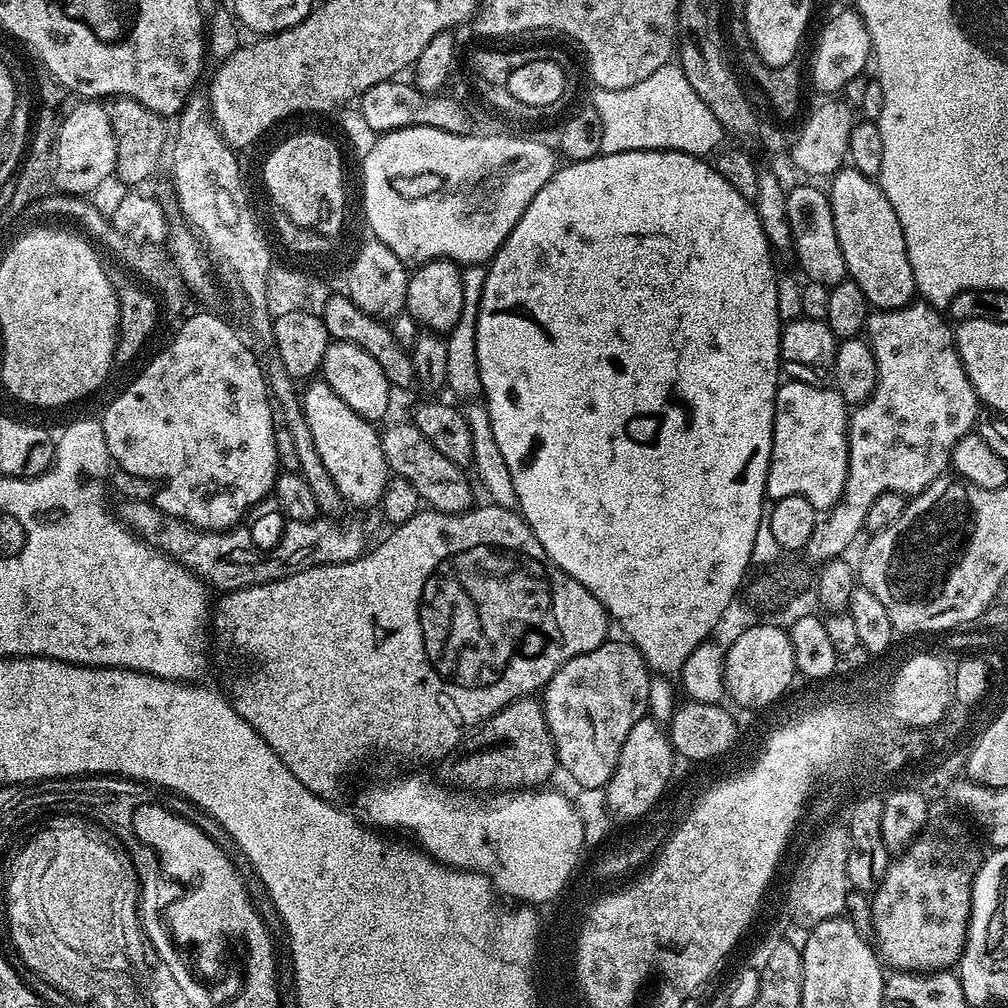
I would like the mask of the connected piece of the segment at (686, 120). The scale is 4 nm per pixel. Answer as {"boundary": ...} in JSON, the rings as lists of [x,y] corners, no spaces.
{"boundary":[[[679,63],[663,64],[650,78],[642,78],[642,82],[634,82],[626,90],[606,90],[596,88],[593,91],[591,107],[598,110],[598,118],[602,118],[602,153],[605,156],[619,152],[685,152],[691,156],[707,157],[713,150],[719,149],[722,129],[718,118],[710,110],[698,94],[694,94],[694,86],[686,78]]]}

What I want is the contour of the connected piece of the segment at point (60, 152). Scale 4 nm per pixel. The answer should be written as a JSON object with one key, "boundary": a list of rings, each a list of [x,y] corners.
{"boundary":[[[92,98],[76,103],[80,104],[74,105],[72,109],[69,107],[63,113],[54,145],[54,165],[56,164],[56,169],[53,170],[52,176],[50,175],[50,180],[61,193],[67,193],[69,196],[87,197],[95,190],[95,187],[98,182],[102,181],[102,178],[115,173],[116,139],[114,138],[112,123],[108,117],[108,108],[105,105],[100,105],[103,103],[97,102]]]}

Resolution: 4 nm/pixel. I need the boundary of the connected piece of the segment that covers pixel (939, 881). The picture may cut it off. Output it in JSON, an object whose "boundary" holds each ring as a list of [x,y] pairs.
{"boundary":[[[961,820],[929,823],[914,843],[889,863],[882,882],[871,893],[874,944],[881,961],[889,969],[901,972],[938,972],[951,969],[959,961],[968,933],[972,883],[982,863],[982,852],[976,849],[968,833],[969,825]]]}

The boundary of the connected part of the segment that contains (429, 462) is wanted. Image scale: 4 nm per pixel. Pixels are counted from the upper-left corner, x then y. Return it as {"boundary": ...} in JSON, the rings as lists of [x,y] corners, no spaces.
{"boundary":[[[415,423],[392,424],[380,432],[382,454],[386,458],[386,466],[392,476],[401,476],[418,490],[421,501],[429,509],[438,512],[467,512],[473,507],[472,484],[464,477],[465,469],[461,465],[450,462],[450,458],[442,458],[430,442],[418,430]]]}

